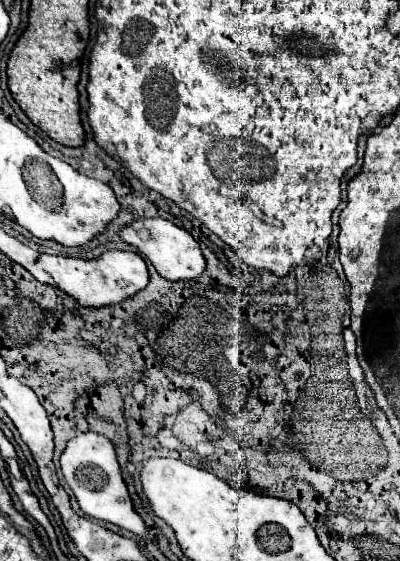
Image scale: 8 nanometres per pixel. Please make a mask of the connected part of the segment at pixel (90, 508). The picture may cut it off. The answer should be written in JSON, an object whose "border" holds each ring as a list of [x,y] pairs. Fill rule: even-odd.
{"border":[[[81,433],[73,437],[65,451],[61,453],[61,471],[65,475],[65,481],[69,483],[73,495],[77,497],[81,509],[95,519],[119,525],[121,529],[133,531],[135,535],[147,535],[145,523],[139,517],[139,513],[133,509],[133,501],[129,497],[127,485],[121,475],[121,467],[117,463],[115,445],[97,433]]]}

